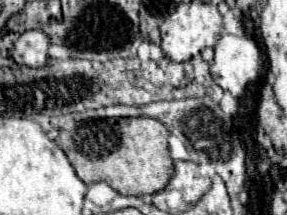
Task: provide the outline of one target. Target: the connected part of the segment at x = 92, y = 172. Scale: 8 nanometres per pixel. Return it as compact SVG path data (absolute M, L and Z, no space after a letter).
M107 118L85 120L75 130L61 130L55 142L85 184L107 182L123 196L143 196L163 190L171 180L173 160L167 138L167 126L155 118Z

